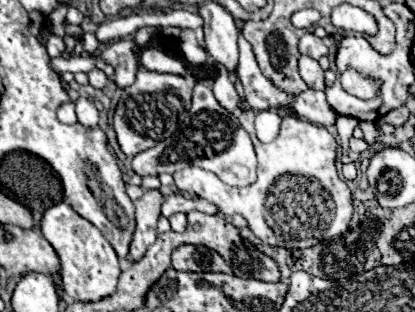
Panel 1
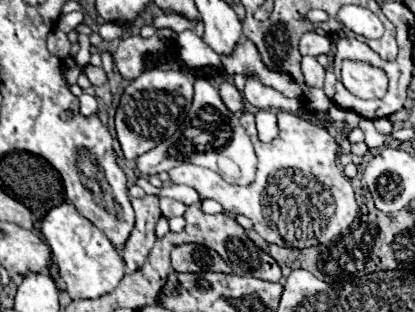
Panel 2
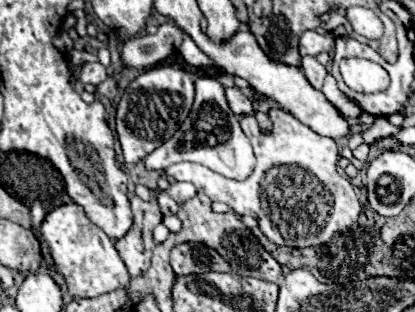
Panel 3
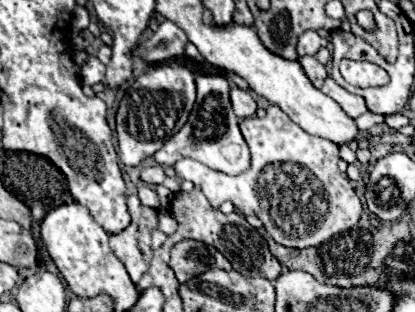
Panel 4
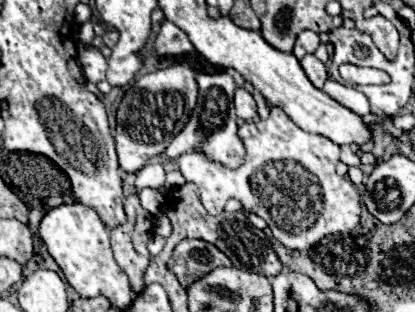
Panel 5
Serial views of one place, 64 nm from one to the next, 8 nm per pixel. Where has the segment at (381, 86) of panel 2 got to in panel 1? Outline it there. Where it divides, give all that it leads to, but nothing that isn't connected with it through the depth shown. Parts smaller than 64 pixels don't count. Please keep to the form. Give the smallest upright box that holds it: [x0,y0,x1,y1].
[341,68,378,98]

